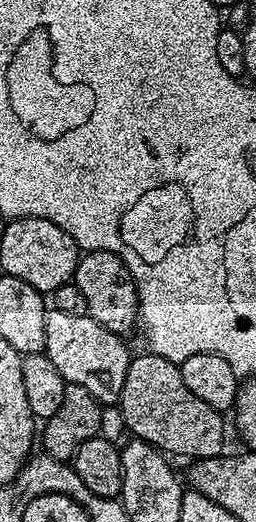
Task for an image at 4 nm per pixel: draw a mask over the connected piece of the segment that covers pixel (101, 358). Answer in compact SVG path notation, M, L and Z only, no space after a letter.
M52 308L45 319L45 335L47 357L53 359L57 371L61 371L67 384L85 387L85 391L89 391L89 395L93 395L93 399L97 399L104 407L118 406L133 356L120 334L101 327L101 323L91 317L65 315L65 311Z

